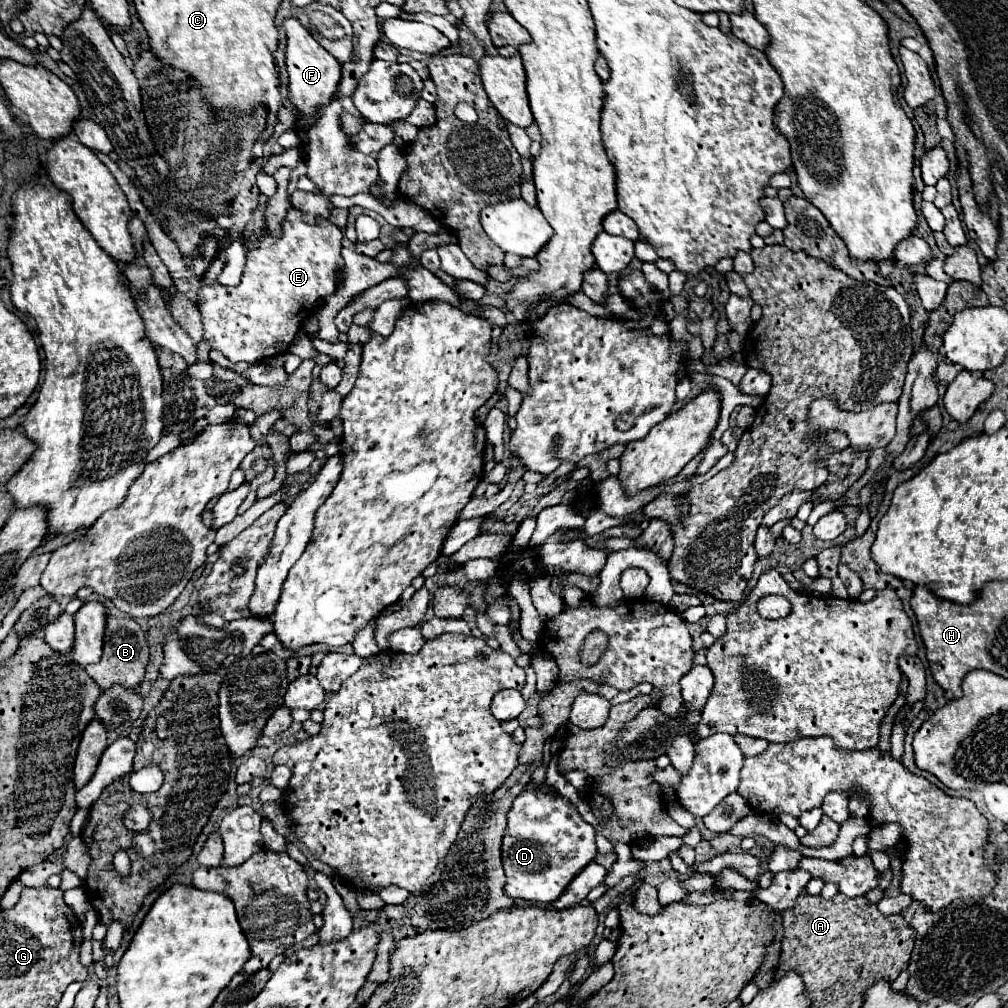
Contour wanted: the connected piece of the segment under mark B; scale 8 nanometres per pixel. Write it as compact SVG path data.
M110 614L108 624L106 624L106 636L104 636L104 654L102 660L98 664L90 664L84 670L88 672L90 678L94 678L94 682L108 690L110 686L118 684L118 686L126 686L130 688L138 688L140 682L144 680L146 668L150 662L150 648L146 642L146 634L140 628L140 624L134 622L134 618L128 616L114 616Z

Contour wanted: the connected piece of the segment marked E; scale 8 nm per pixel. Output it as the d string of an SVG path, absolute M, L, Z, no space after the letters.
M288 210L286 218L282 220L282 232L278 236L272 236L272 232L266 230L246 252L246 266L238 286L222 286L214 282L200 288L198 310L204 324L204 340L208 342L208 346L222 352L230 362L242 360L248 364L286 352L314 304L320 298L334 294L344 266L340 250L342 230L338 230L324 218L316 218L314 224L308 224L300 210Z

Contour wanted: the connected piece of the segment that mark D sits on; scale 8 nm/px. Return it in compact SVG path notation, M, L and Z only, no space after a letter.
M524 790L516 796L508 812L508 828L502 840L502 862L506 870L506 894L512 898L524 898L530 902L552 902L564 894L574 876L596 858L594 826L584 822L570 800L552 792Z

